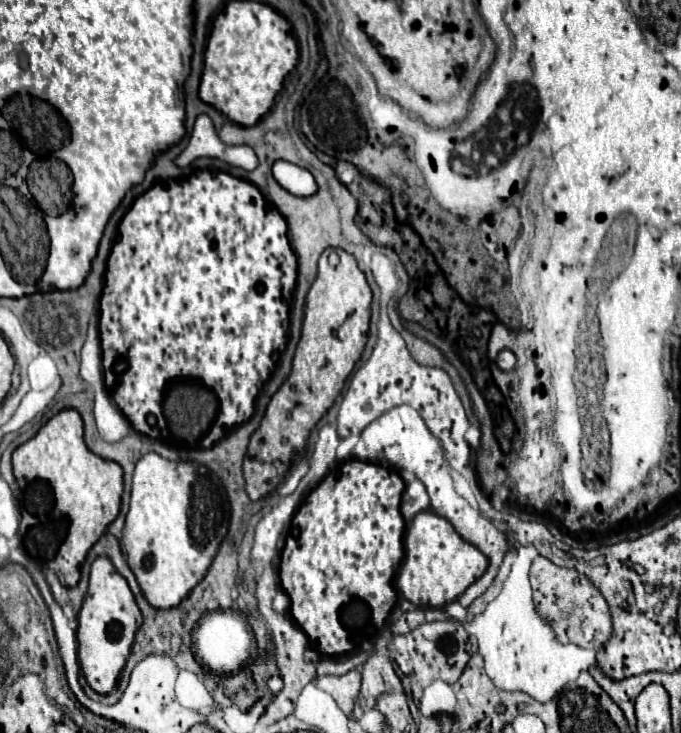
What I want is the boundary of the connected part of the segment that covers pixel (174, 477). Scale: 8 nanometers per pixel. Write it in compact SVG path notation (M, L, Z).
M155 452L137 462L121 546L153 608L175 608L189 596L205 578L227 538L227 528L223 484L209 468L197 462L171 462Z

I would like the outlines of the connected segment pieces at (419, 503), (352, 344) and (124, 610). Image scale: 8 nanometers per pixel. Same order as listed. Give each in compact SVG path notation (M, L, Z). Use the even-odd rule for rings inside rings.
M421 480L409 482L401 496L401 514L403 514L405 522L409 524L419 512L429 510L429 504L431 504L431 500L427 496L427 490L423 488L423 482Z
M327 248L319 260L319 274L313 282L303 318L303 334L293 358L293 370L285 386L271 398L267 414L261 426L251 436L247 450L247 462L243 466L247 494L251 500L259 500L275 490L285 476L277 466L287 468L291 464L295 448L303 448L315 424L323 412L343 390L345 380L363 354L369 336L373 292L365 274L359 270L355 256L341 248ZM331 254L339 260L331 262Z
M99 556L91 566L89 590L83 600L83 606L77 616L77 644L79 644L79 664L89 682L89 686L97 694L109 694L121 676L121 670L131 652L131 644L135 640L135 632L143 622L139 606L135 604L133 592L127 580L113 568L111 560Z

